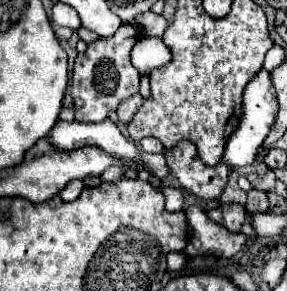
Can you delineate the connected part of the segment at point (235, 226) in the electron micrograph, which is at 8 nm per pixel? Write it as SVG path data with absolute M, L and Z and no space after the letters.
M219 204L217 208L207 210L207 218L237 234L241 232L243 222L247 220L247 210L241 204Z

